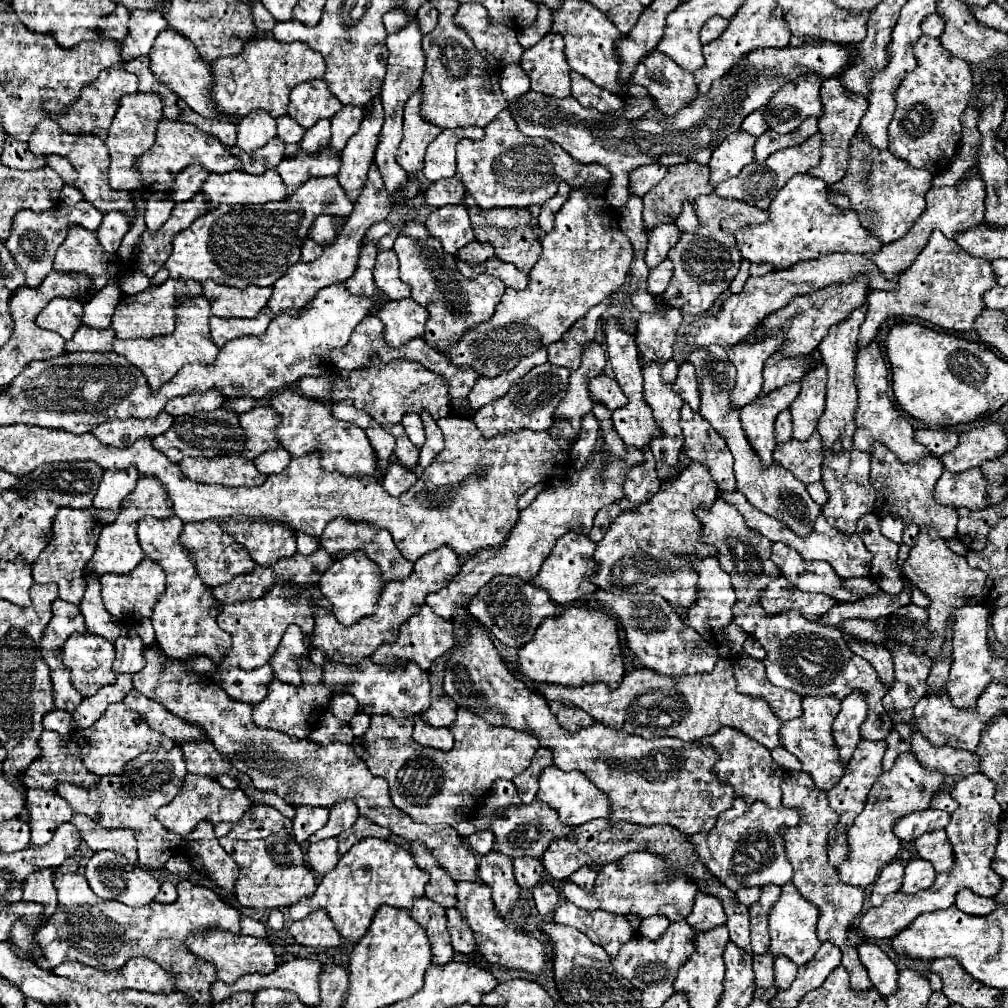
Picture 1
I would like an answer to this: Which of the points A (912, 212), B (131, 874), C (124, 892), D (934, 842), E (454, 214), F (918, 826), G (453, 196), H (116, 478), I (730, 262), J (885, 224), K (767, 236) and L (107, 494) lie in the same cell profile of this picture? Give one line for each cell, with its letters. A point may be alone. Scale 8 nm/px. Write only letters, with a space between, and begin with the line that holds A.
A J
B C
D
E
F
G
H L
I
K

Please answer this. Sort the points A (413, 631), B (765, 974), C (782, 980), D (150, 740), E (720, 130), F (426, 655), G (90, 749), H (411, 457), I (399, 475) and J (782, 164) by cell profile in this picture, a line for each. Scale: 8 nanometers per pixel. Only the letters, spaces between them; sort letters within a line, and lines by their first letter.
A F
B
C
D G
E
H
I
J

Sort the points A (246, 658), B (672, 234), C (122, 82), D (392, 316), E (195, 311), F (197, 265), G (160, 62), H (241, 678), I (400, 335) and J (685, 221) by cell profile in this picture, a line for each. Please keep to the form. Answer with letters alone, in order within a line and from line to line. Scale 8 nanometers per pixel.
A
B
C
D I
E
F
G
H
J

